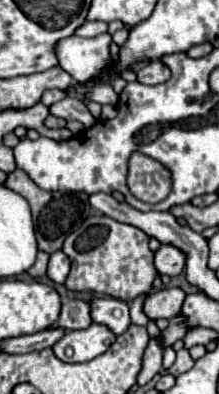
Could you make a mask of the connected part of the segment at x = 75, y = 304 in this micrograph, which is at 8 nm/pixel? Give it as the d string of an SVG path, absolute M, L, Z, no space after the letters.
M68 301L62 305L62 313L60 319L56 321L54 327L64 327L64 329L86 329L90 327L92 315L90 315L92 307L88 301Z

